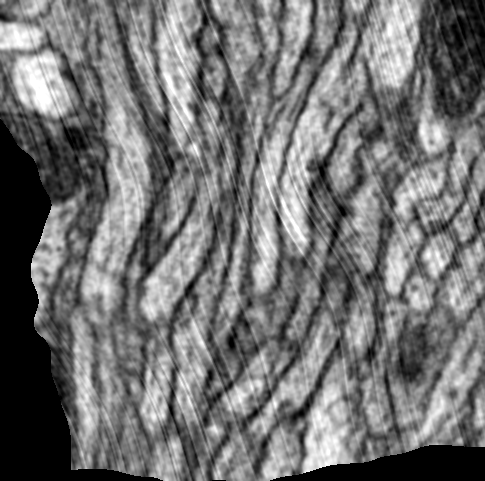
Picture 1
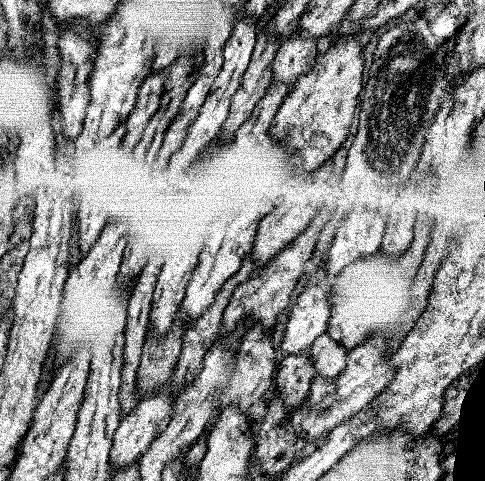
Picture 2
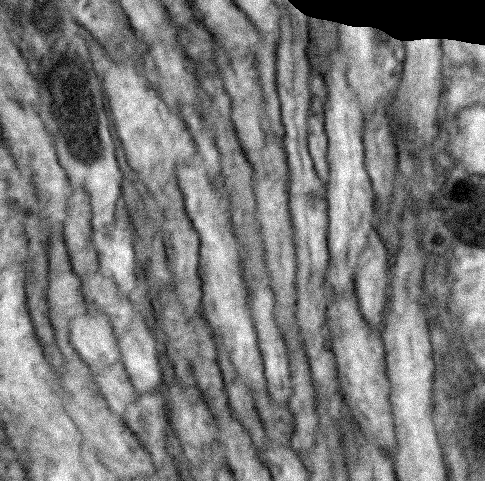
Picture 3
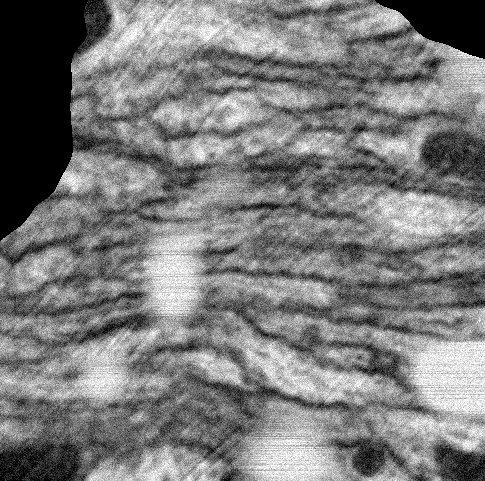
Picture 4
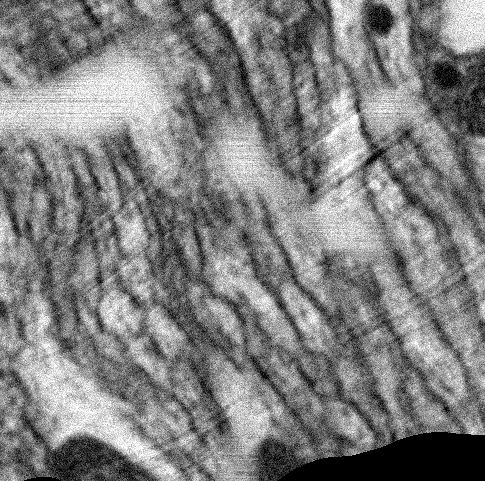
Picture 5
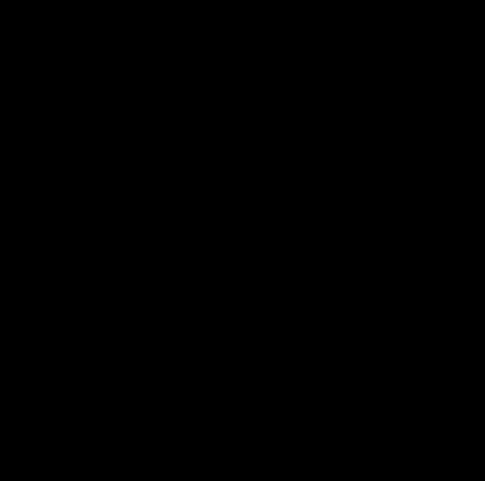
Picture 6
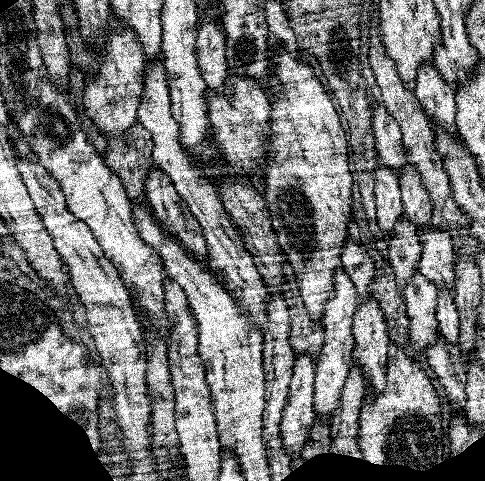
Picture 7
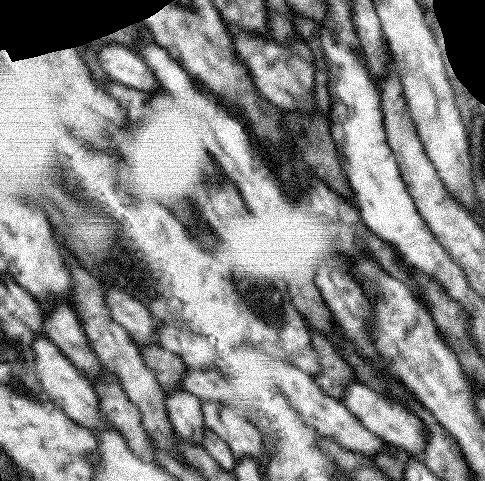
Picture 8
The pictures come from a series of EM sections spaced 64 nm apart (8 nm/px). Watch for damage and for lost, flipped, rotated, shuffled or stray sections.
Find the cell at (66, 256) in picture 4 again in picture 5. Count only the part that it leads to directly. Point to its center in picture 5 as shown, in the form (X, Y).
(343, 419)

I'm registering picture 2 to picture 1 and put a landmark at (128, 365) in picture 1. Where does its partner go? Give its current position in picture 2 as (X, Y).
(46, 359)

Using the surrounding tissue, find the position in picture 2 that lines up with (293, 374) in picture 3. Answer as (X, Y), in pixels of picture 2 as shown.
(142, 321)

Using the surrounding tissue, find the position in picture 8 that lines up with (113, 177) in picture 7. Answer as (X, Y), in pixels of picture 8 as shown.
(331, 127)

